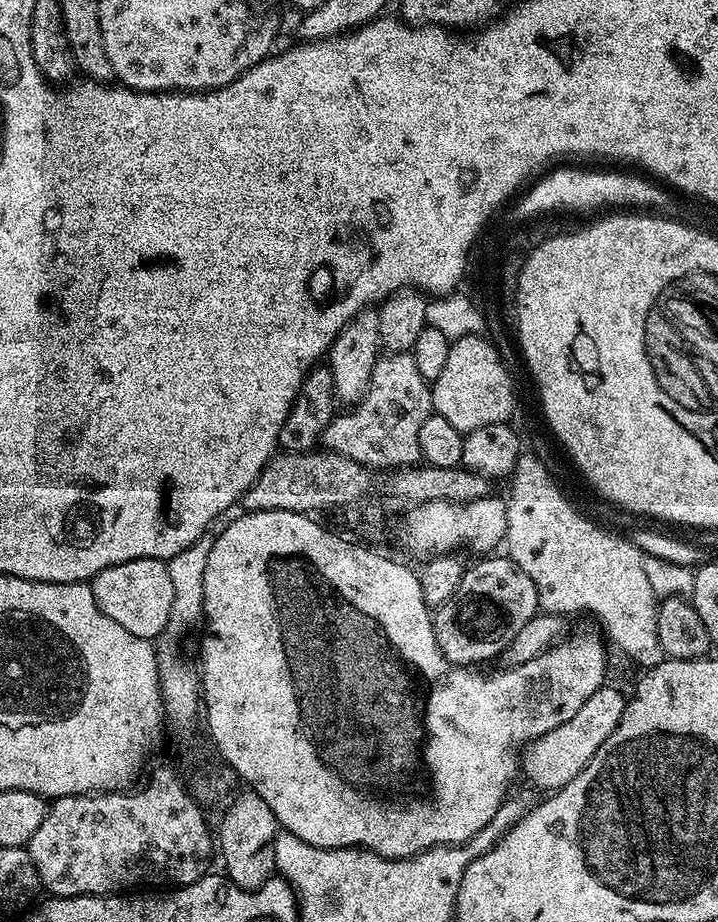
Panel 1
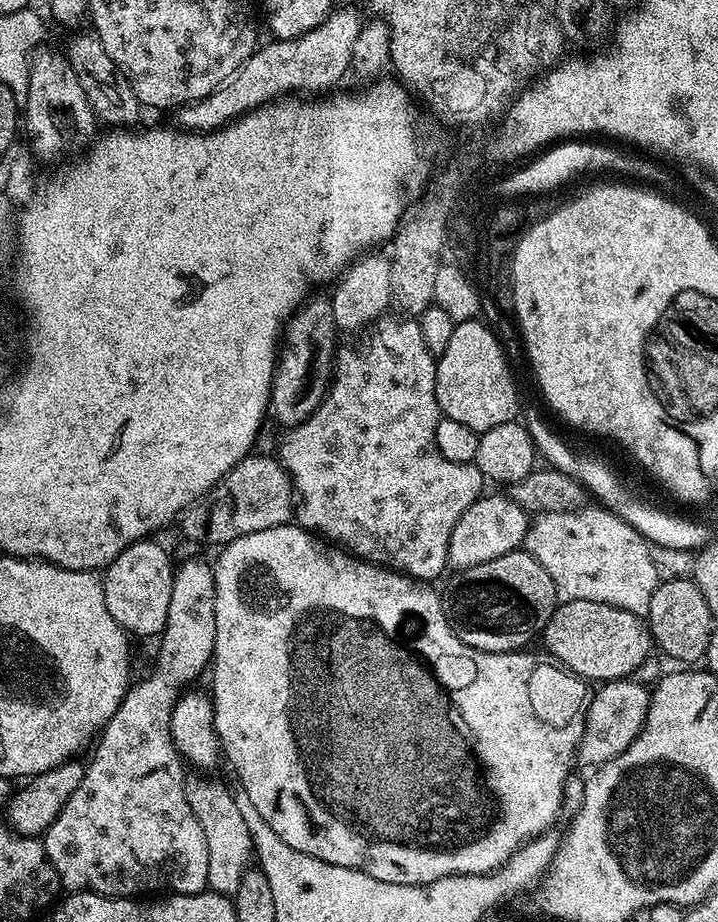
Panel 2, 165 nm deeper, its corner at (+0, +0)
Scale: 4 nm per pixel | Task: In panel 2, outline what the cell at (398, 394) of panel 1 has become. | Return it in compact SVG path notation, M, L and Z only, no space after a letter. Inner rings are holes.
M381 318L371 325L367 333L369 334L368 341L364 344L364 353L361 356L352 348L341 347L339 349L332 374L332 383L328 386L324 401L320 403L318 410L314 410L314 414L310 414L310 418L306 418L306 422L295 424L293 428L283 433L285 436L284 441L280 444L278 459L288 471L288 475L292 477L292 486L298 497L298 503L294 508L294 520L301 528L307 528L309 532L325 541L335 542L351 555L367 560L369 564L378 564L381 568L392 569L393 572L403 572L405 576L421 582L436 582L432 580L438 579L443 574L444 568L449 567L450 530L454 530L454 522L458 522L458 518L466 514L468 507L475 500L480 499L485 491L486 481L484 475L476 469L475 463L459 464L450 462L450 458L442 458L442 454L436 448L436 431L442 419L436 397L437 357L430 354L426 346L426 338L415 319L388 319Z

